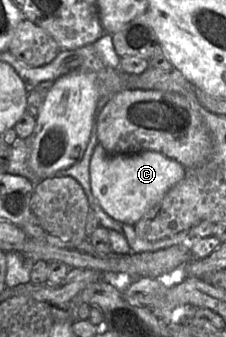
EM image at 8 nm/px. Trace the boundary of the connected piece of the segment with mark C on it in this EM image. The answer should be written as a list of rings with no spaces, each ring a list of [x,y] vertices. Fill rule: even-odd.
[[[98,143],[94,148],[90,161],[90,185],[93,195],[110,217],[121,223],[135,224],[163,199],[170,188],[184,178],[185,172],[186,168],[181,163],[160,152],[145,150],[133,153],[112,154]]]

